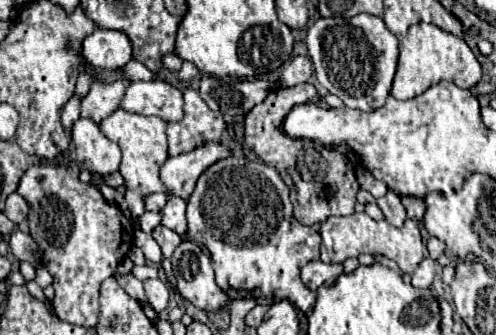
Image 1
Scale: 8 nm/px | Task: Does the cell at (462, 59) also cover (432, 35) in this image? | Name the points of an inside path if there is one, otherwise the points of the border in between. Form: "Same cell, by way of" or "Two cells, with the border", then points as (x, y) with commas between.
Same cell, by way of (464, 53)

